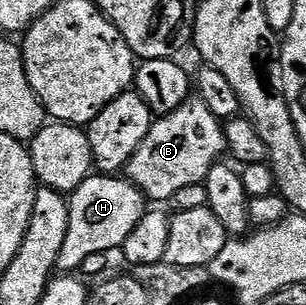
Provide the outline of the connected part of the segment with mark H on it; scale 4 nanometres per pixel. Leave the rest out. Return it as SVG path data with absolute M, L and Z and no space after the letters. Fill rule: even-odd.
M119 175L86 177L70 194L69 204L69 235L65 235L65 247L61 247L57 266L58 272L63 275L82 270L89 255L122 250L125 239L129 239L133 227L141 223L143 214L149 209L149 201L144 197L143 190Z

